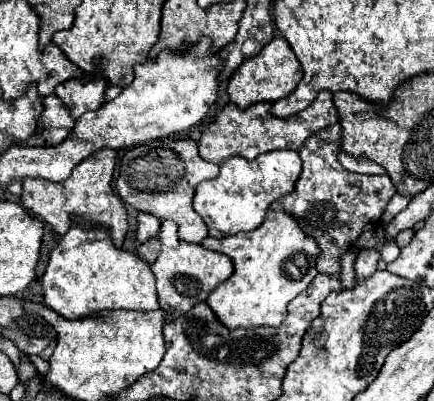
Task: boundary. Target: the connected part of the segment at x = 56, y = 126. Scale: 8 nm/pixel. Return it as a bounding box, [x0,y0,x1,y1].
[17,95,75,145]

